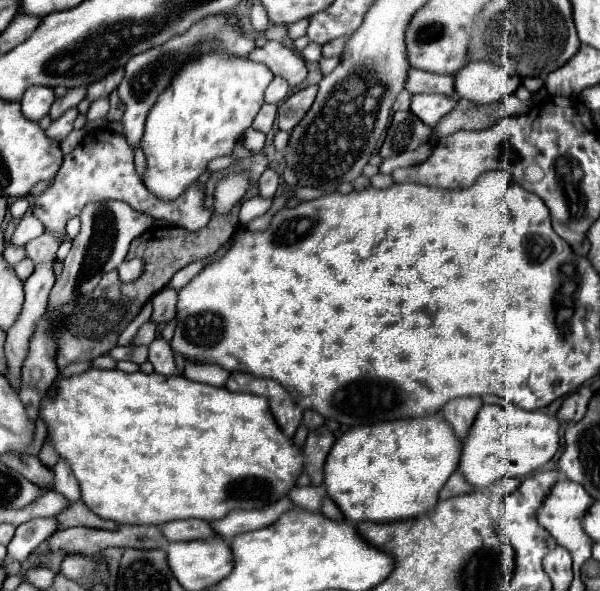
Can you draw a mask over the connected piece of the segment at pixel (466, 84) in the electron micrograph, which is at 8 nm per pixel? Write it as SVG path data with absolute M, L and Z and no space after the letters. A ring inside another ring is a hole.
M468 62L454 76L456 96L474 104L498 102L518 86L520 78L510 66L496 66L490 62Z

